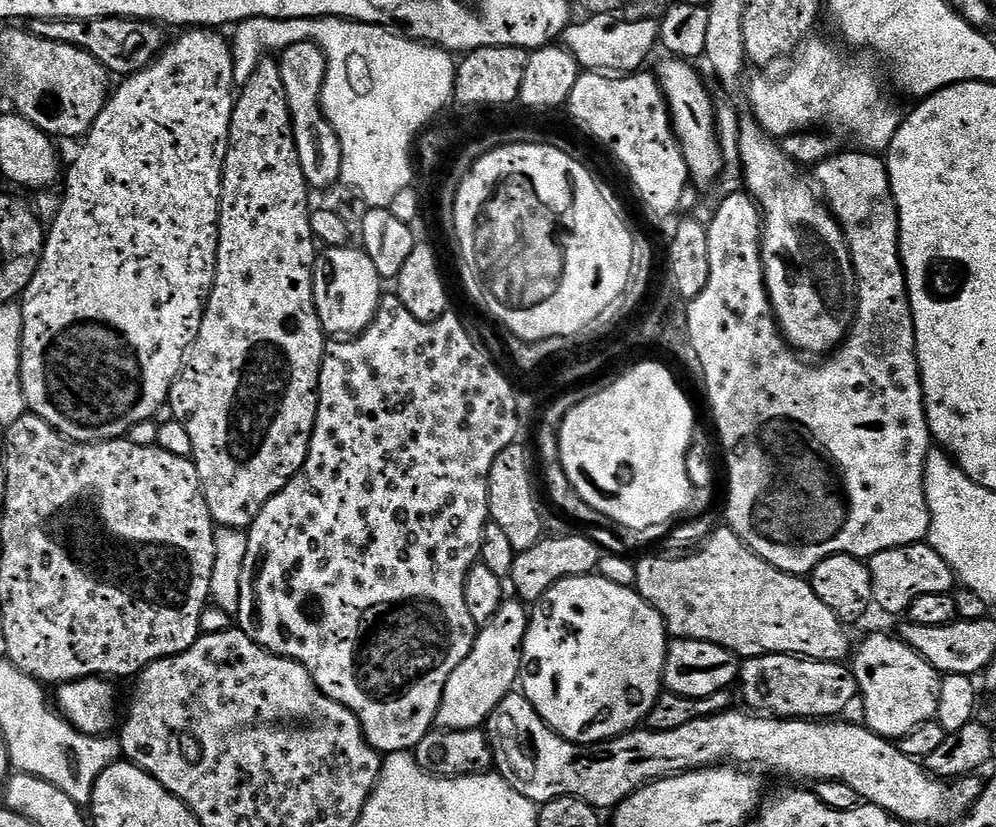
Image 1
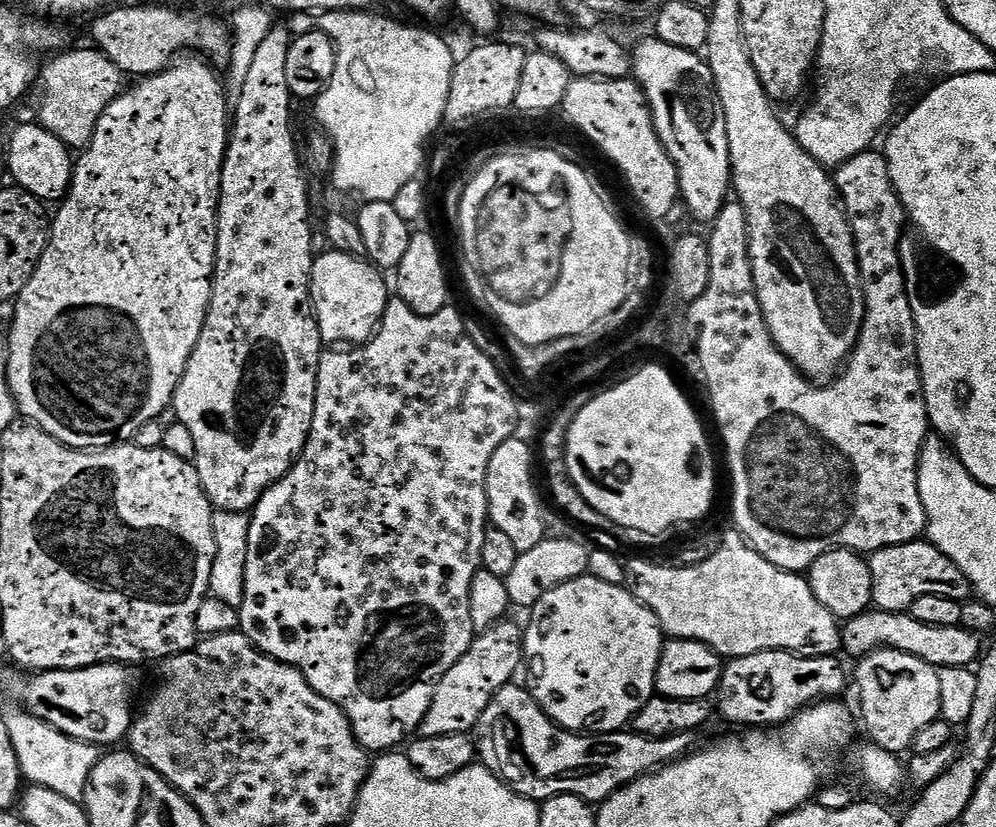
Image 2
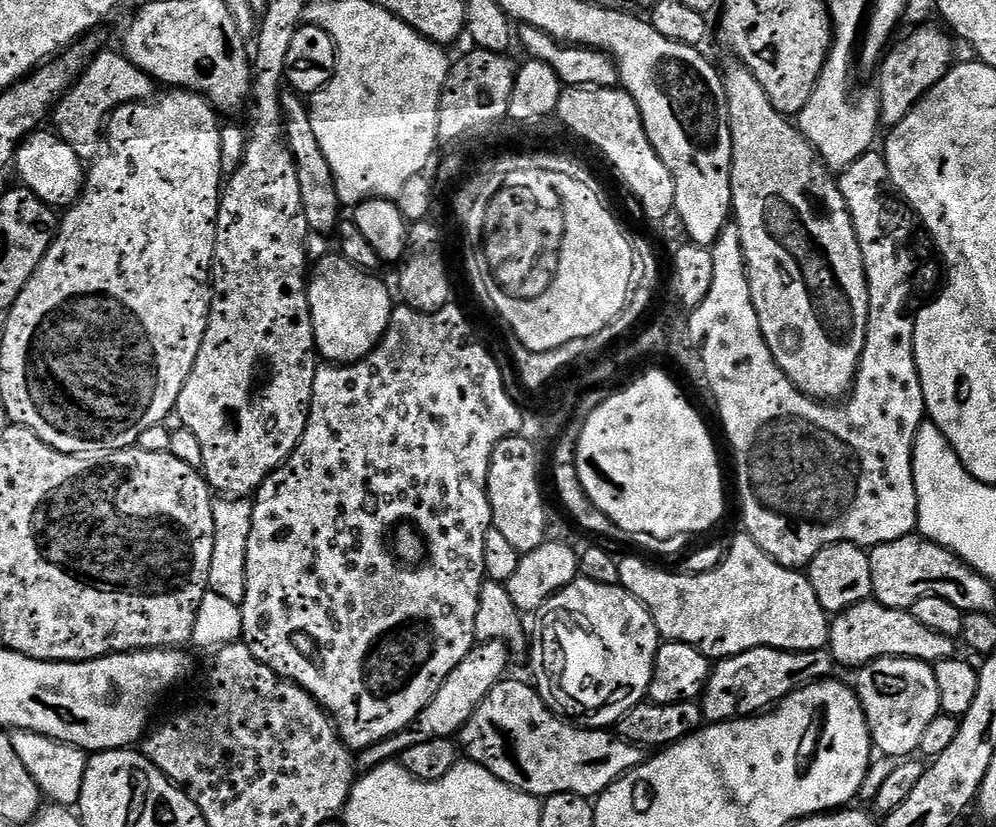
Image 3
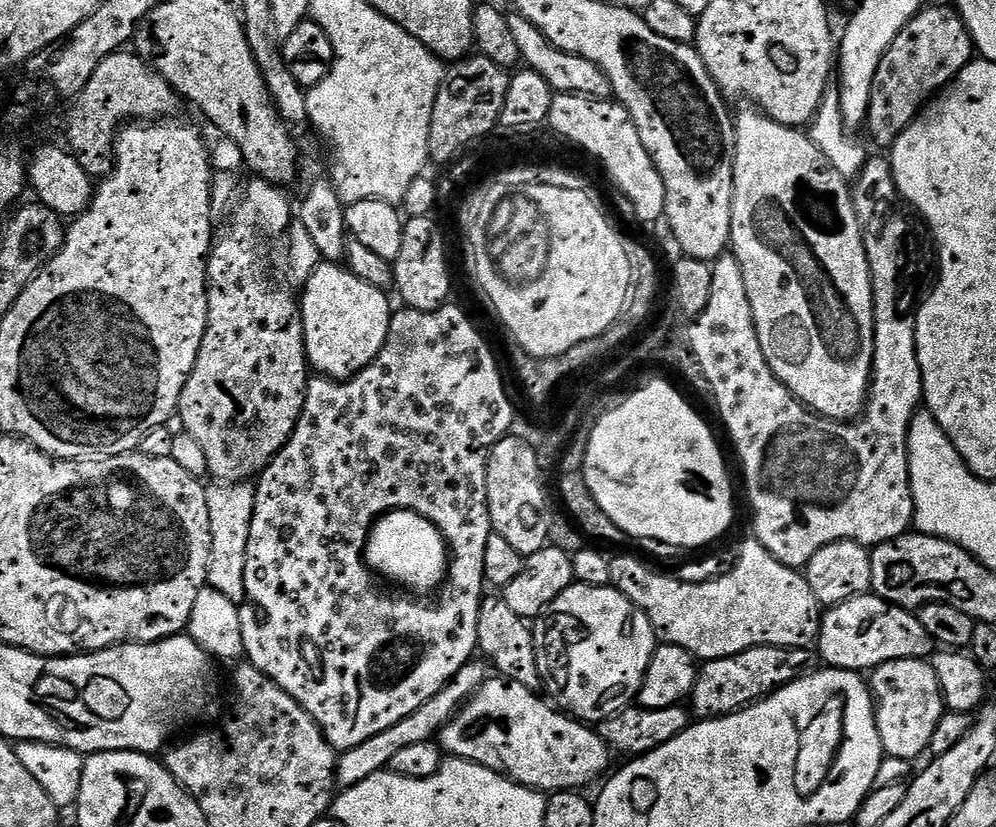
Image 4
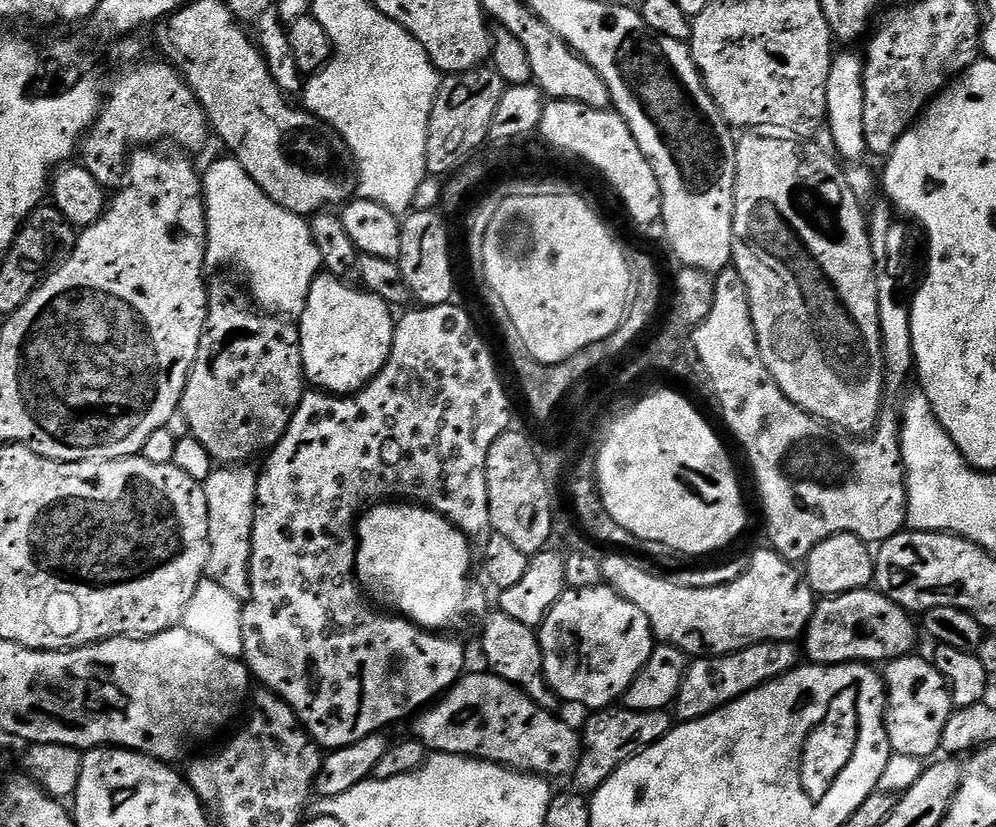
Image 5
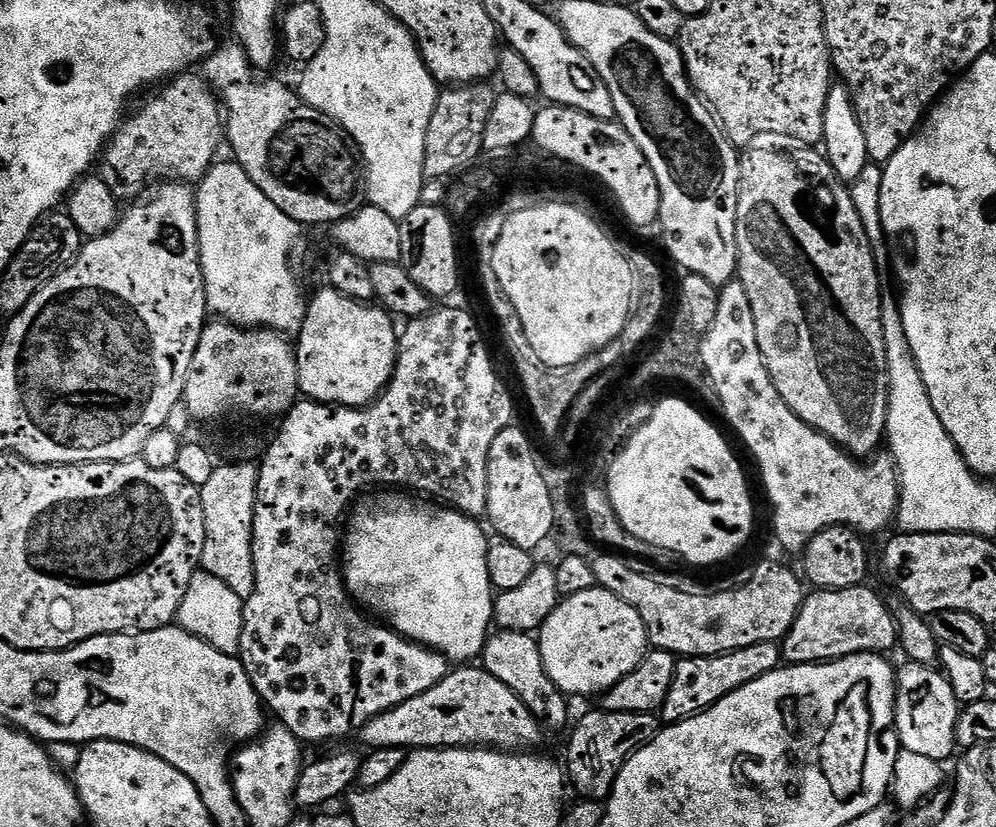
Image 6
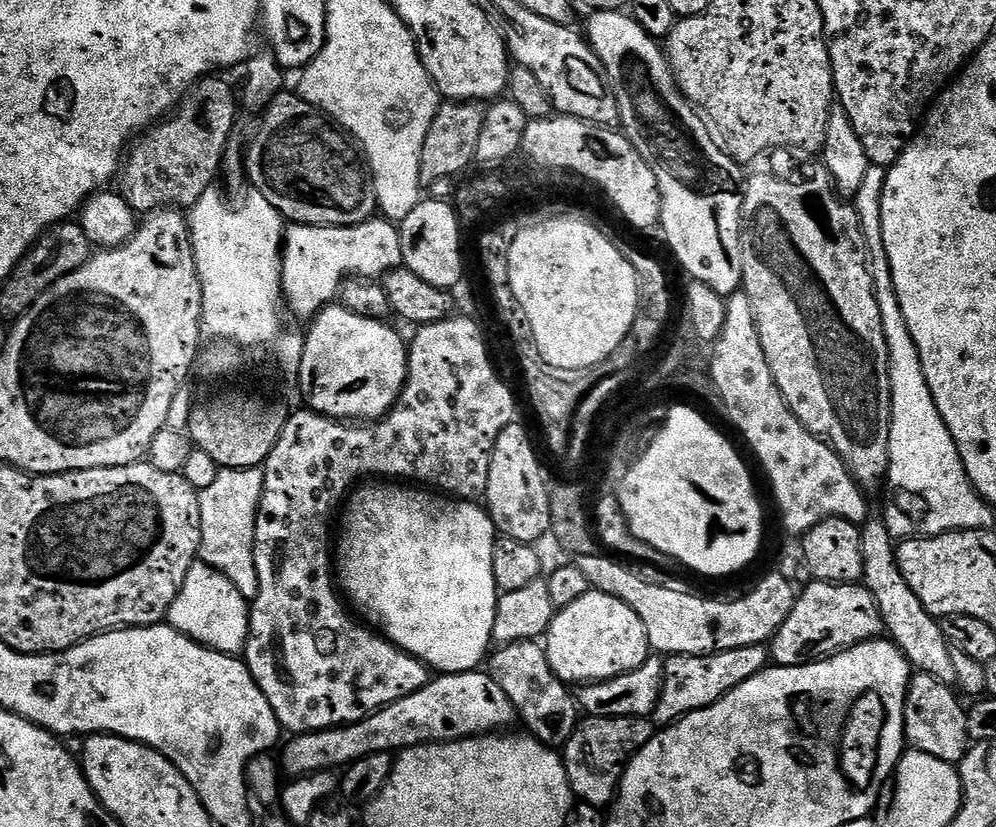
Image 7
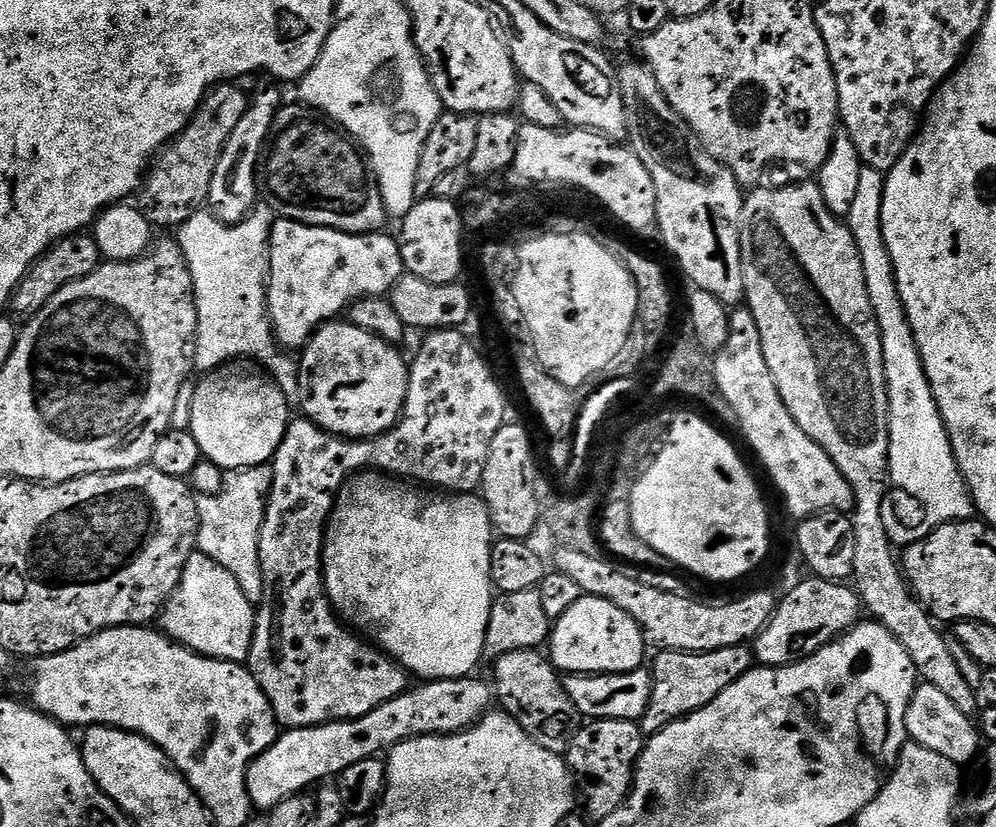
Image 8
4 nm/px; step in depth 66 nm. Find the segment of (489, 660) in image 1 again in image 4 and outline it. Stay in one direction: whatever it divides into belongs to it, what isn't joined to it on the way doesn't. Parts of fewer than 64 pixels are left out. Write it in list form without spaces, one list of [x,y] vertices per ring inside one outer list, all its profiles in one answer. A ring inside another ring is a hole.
[[[469,662],[466,666],[462,666],[462,670],[458,670],[456,678],[450,681],[445,688],[438,690],[438,694],[434,694],[434,698],[430,698],[422,706],[418,706],[418,710],[414,710],[414,714],[406,714],[406,718],[402,718],[402,722],[394,722],[394,726],[390,726],[390,730],[381,730],[379,734],[374,734],[374,738],[366,738],[366,742],[339,753],[336,761],[337,785],[341,789],[346,789],[370,778],[376,772],[385,771],[390,758],[394,758],[396,751],[410,746],[411,743],[426,742],[439,734],[444,729],[445,722],[451,720],[456,711],[484,685],[485,680],[489,679],[489,669],[483,663],[480,663],[481,665],[476,663]]]

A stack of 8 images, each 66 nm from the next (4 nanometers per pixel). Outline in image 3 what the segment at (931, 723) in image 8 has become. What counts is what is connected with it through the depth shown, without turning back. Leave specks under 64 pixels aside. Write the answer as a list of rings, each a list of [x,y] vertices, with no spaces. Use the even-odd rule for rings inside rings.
[[[883,656],[864,665],[855,676],[854,691],[866,714],[875,751],[888,758],[911,757],[919,749],[926,726],[941,715],[933,665],[901,656]]]

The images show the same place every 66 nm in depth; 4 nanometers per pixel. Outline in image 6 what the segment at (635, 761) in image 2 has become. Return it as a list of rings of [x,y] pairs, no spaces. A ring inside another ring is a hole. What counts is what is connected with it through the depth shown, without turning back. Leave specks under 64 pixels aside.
[[[460,666],[457,668],[460,668],[457,672],[456,669],[449,671],[448,675],[442,678],[442,682],[438,682],[438,686],[434,686],[430,690],[426,690],[422,694],[418,694],[414,698],[410,698],[406,702],[394,706],[389,712],[383,712],[381,716],[374,716],[370,722],[366,722],[366,726],[361,728],[358,733],[358,739],[365,744],[365,749],[402,748],[405,750],[415,750],[417,748],[490,748],[513,754],[520,754],[525,750],[539,749],[536,747],[540,744],[542,725],[540,721],[534,718],[534,714],[530,714],[530,710],[526,710],[526,702],[522,702],[522,698],[518,698],[518,694],[514,694],[514,690],[510,690],[510,686],[506,686],[506,682],[498,682],[498,678],[494,678],[494,674],[490,674],[482,666]]]

